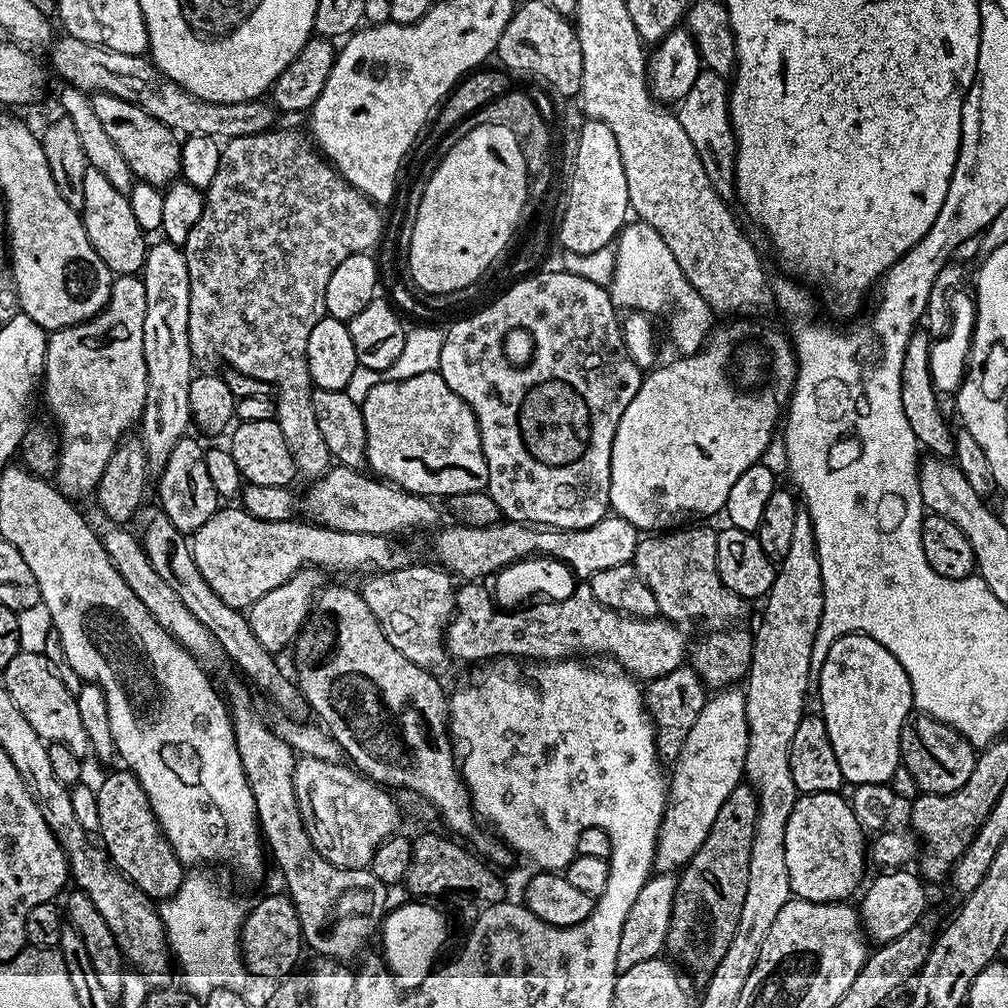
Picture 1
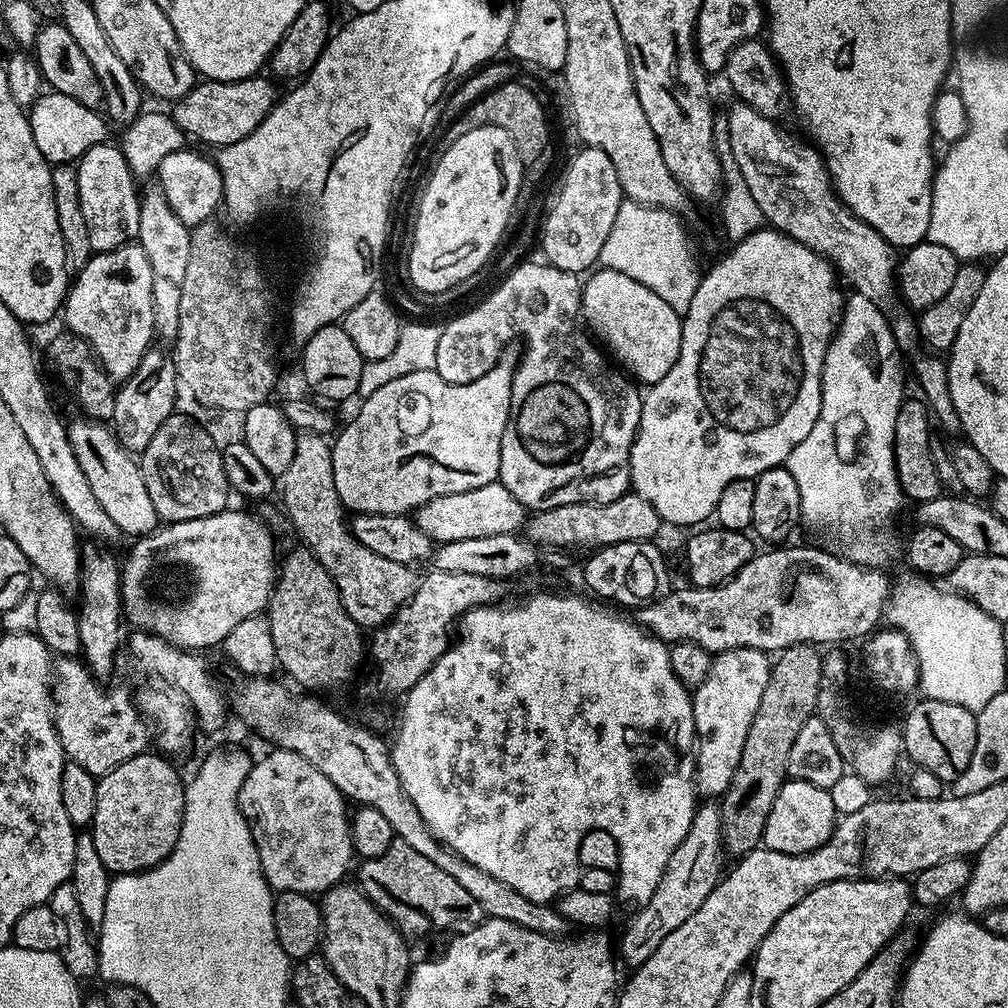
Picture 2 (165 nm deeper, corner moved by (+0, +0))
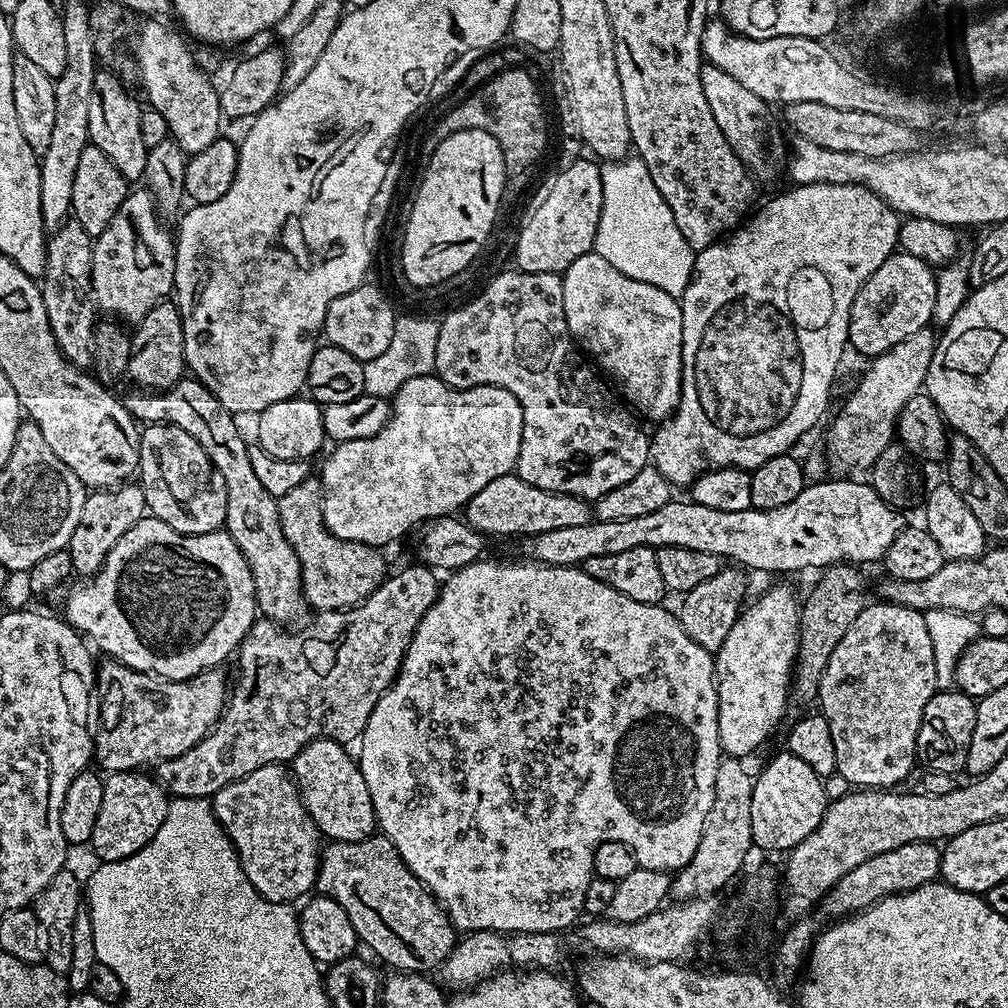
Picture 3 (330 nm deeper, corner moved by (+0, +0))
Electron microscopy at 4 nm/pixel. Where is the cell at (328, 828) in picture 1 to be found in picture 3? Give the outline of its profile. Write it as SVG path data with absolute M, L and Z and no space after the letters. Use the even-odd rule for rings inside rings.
M267 764L230 786L222 786L210 803L212 812L236 847L250 886L262 898L286 904L296 902L299 896L307 897L316 888L322 837L300 800L291 771L284 764Z

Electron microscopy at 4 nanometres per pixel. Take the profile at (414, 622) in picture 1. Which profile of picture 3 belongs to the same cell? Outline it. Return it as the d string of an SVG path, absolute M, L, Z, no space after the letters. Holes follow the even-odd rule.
M309 478L294 486L290 494L279 497L278 514L282 522L282 534L286 534L294 554L298 554L305 601L321 612L339 612L345 608L354 608L365 600L383 582L386 569L380 548L372 548L368 544L352 544L330 534L324 525L323 501L324 493L319 479Z

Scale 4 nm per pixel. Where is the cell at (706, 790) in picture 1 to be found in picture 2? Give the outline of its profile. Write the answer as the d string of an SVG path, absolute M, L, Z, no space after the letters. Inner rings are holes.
M735 648L717 652L712 657L710 674L706 674L704 681L692 692L694 726L698 737L696 790L701 797L723 797L725 790L730 786L734 770L738 770L738 758L742 758L742 746L746 746L746 734L750 730L750 722L754 722L754 714L758 714L758 702L762 702L762 690L766 690L771 669L769 653L759 652L756 648Z

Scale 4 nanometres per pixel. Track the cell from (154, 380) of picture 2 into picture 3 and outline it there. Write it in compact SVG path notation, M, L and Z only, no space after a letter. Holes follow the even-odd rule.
M165 298L135 325L132 337L132 353L128 363L127 379L133 380L140 390L162 392L172 388L179 380L185 379L184 335L182 334L182 318L180 309L171 299Z

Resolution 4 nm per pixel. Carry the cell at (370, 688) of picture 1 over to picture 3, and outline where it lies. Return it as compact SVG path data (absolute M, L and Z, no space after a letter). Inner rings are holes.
M185 378L179 380L172 388L166 388L162 392L148 390L132 390L129 396L123 397L123 402L128 407L128 412L133 420L149 424L173 424L178 426L178 430L186 430L194 442L206 450L210 462L222 474L222 482L226 482L226 518L224 528L234 538L238 550L246 558L250 566L250 574L254 578L254 590L256 591L256 607L259 615L266 620L275 620L281 626L288 626L291 620L296 620L306 609L304 599L304 579L300 573L300 563L298 554L294 554L294 548L282 534L282 522L278 514L277 497L270 494L270 490L262 487L262 481L254 475L254 469L250 467L250 447L249 441L244 441L244 436L240 433L240 428L236 425L237 417L231 412L227 412L218 402L218 398L206 386L202 386L195 378Z

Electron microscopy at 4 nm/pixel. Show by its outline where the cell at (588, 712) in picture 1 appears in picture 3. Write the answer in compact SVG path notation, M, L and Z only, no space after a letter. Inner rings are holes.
M481 558L470 566L459 568L441 583L438 598L430 610L418 622L418 630L414 630L414 638L404 655L400 672L390 687L378 698L378 706L370 714L370 722L366 722L364 732L358 741L358 763L362 770L362 778L366 778L366 787L370 790L370 802L374 802L374 814L379 831L393 844L406 862L409 870L417 876L424 887L436 897L438 903L452 920L452 925L461 933L499 932L515 934L518 932L562 932L562 929L577 923L585 904L586 889L595 875L593 870L594 850L604 841L618 841L632 848L637 865L655 872L675 874L685 868L694 858L694 850L698 850L698 842L702 842L702 826L706 826L706 814L710 814L710 806L714 803L714 778L718 778L718 766L722 759L720 751L720 735L718 734L718 694L716 693L716 661L713 653L702 650L686 630L682 630L679 619L672 616L660 604L634 602L634 598L626 598L626 594L618 594L606 582L598 582L598 578L590 578L583 567L555 568L549 564L523 562L524 564L499 564L496 560Z

